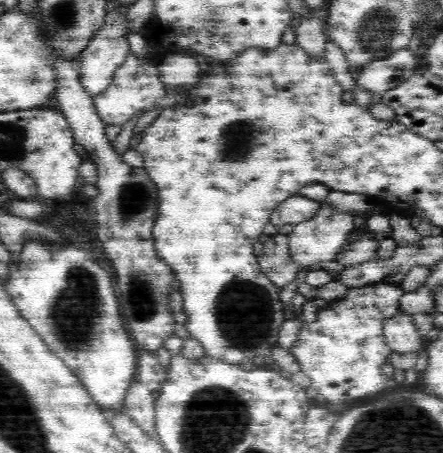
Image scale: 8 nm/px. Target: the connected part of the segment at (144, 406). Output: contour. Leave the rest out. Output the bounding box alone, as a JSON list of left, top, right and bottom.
[124,378,156,436]

